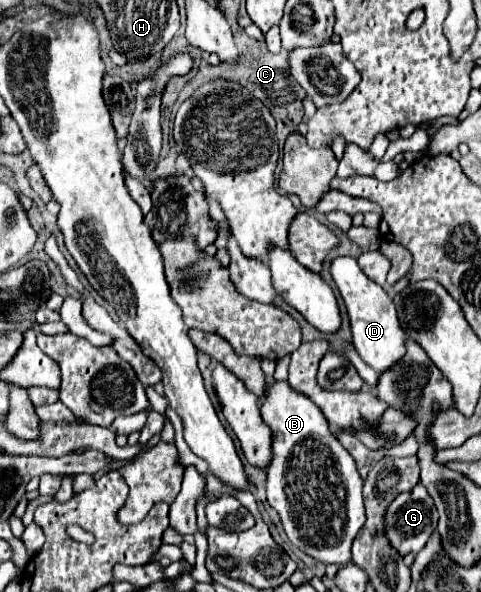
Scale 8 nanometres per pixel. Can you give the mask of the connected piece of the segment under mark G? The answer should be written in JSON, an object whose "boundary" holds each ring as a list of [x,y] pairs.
{"boundary":[[[417,484],[415,490],[403,492],[399,494],[399,498],[395,498],[395,502],[391,502],[385,518],[385,534],[389,542],[395,546],[395,550],[399,550],[401,554],[411,554],[411,552],[417,554],[421,546],[427,542],[427,538],[435,532],[437,520],[439,520],[439,514],[433,504],[433,498],[429,496],[423,484]]]}

